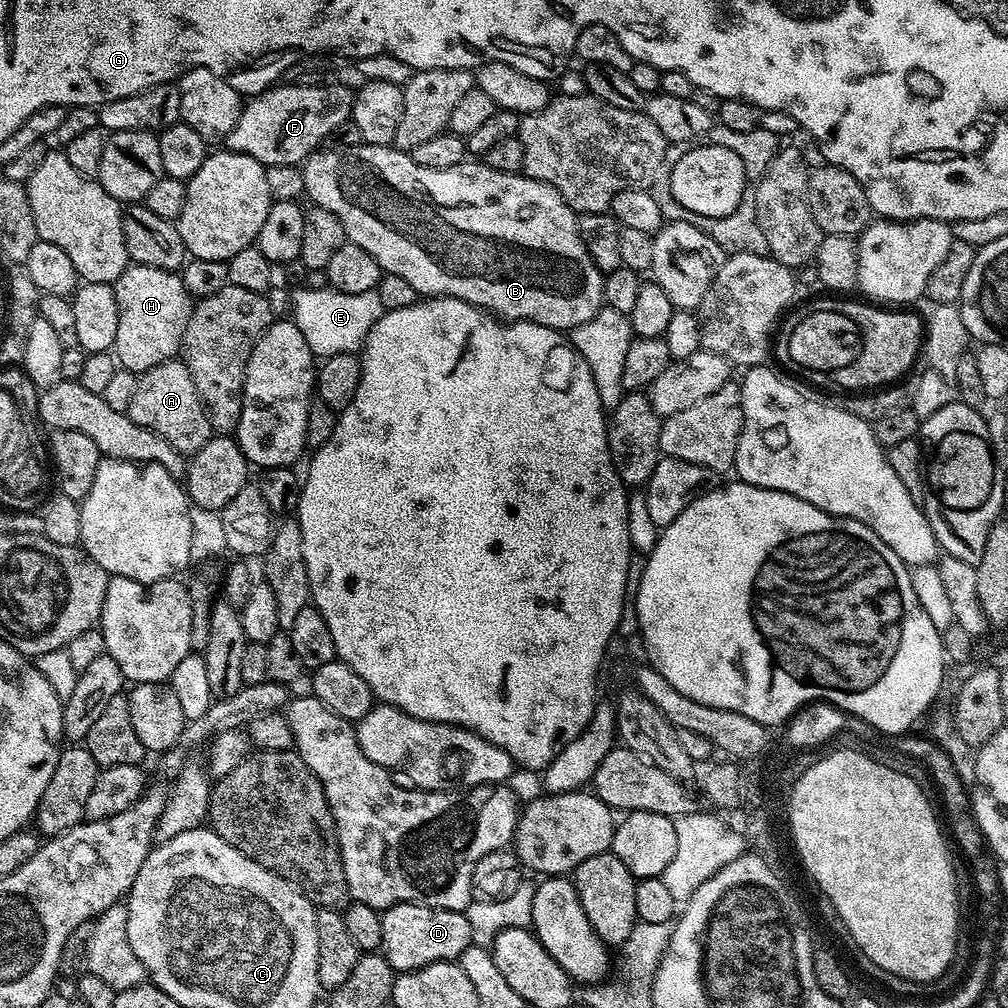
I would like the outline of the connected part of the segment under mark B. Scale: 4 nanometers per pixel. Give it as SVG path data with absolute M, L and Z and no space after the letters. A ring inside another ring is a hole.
M360 144L345 149L321 149L313 152L303 163L302 172L305 182L304 191L313 205L338 214L344 227L344 235L351 243L362 246L368 254L374 254L375 261L385 273L392 273L404 278L414 286L414 290L424 298L451 298L465 300L473 308L487 310L493 317L504 322L528 320L531 324L541 324L545 330L571 330L590 322L599 314L604 302L604 277L600 267L593 262L586 246L580 237L580 222L577 213L562 198L557 188L543 184L541 180L532 180L523 174L494 170L482 162L465 162L458 166L450 166L450 170L426 170L414 162L411 155L403 149L384 144ZM460 244L464 244L464 256L468 256L468 244L520 244L520 260L488 260L488 276L480 276L480 260L472 264L472 260L460 260Z

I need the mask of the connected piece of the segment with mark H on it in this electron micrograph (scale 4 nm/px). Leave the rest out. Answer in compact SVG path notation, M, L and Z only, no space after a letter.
M132 264L116 281L116 305L118 306L118 334L114 345L116 363L134 373L145 372L162 362L173 359L181 351L184 331L194 304L190 299L183 279L176 272Z

